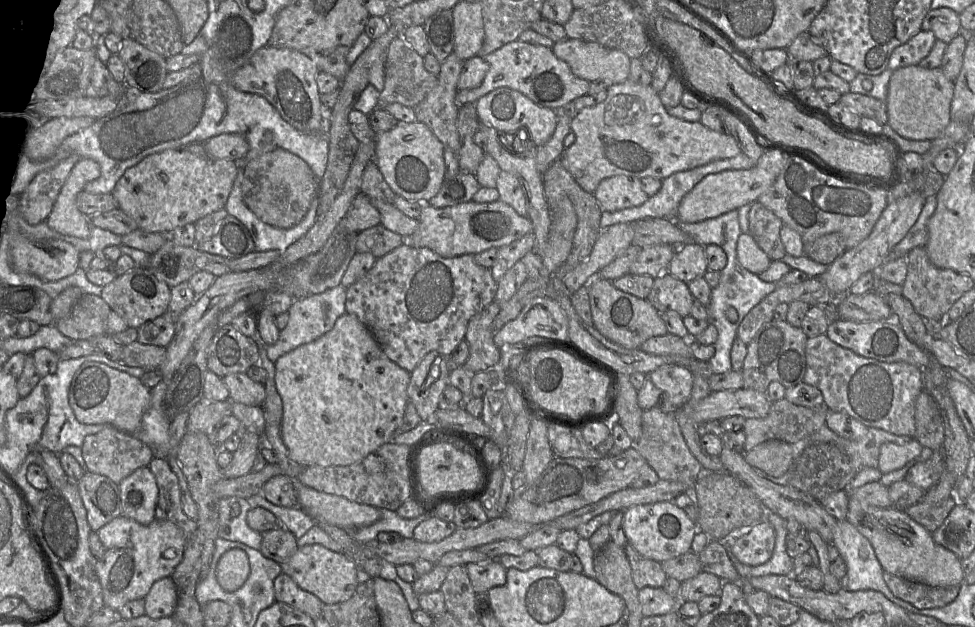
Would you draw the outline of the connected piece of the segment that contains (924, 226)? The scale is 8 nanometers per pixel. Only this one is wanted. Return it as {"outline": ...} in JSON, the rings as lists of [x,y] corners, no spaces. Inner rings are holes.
{"outline":[[[936,195],[926,198],[923,209],[905,237],[893,248],[897,256],[906,256],[913,248],[925,247],[928,242],[928,223],[937,207]]]}

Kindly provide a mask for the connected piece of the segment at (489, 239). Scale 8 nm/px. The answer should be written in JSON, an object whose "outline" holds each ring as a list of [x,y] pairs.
{"outline":[[[473,200],[446,208],[423,204],[418,221],[419,228],[404,238],[405,243],[415,248],[428,248],[445,258],[476,255],[490,248],[501,248],[533,231],[529,218],[520,216],[501,200],[490,203]]]}

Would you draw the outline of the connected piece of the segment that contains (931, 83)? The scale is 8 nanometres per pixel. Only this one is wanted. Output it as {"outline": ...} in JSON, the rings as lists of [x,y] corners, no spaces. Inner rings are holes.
{"outline":[[[921,65],[901,67],[893,71],[888,87],[887,115],[889,126],[900,136],[910,140],[934,140],[939,137],[951,120],[951,102],[954,83],[943,73],[941,67],[926,69]]]}

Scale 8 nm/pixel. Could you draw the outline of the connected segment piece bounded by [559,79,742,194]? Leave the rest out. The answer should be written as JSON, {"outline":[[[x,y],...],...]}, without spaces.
{"outline":[[[628,79],[607,88],[606,99],[593,107],[577,112],[571,121],[574,143],[559,159],[561,165],[573,176],[582,189],[594,194],[600,182],[613,176],[631,176],[638,179],[654,177],[663,180],[674,173],[706,165],[715,160],[732,158],[742,153],[736,140],[725,133],[716,132],[700,121],[689,122],[668,114],[658,93],[652,86],[644,86]]]}

